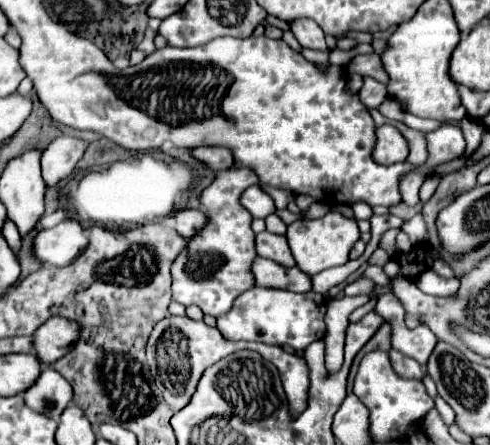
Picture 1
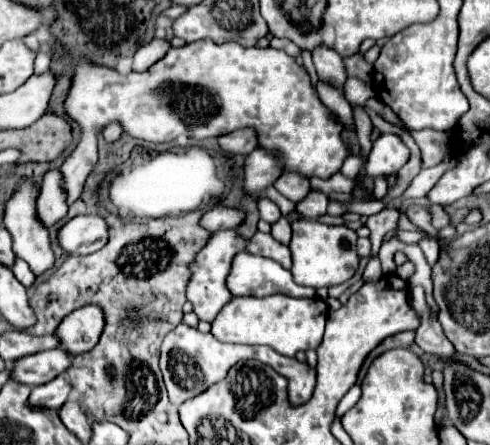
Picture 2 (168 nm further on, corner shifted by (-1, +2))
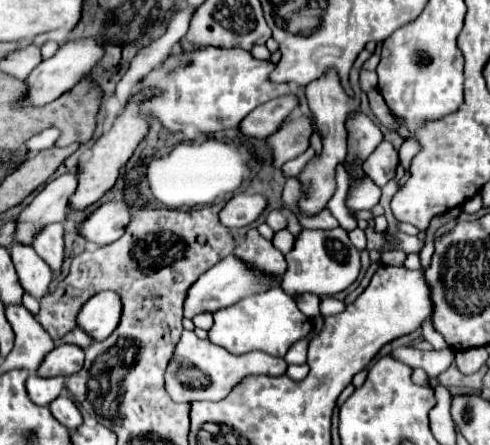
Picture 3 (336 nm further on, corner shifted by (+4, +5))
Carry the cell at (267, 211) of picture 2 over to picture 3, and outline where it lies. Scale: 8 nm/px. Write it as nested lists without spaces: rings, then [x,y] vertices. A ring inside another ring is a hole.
[[[271,210],[271,212],[267,214],[267,224],[277,232],[277,230],[281,230],[281,228],[287,226],[287,220],[285,220],[285,216],[283,216],[279,210]]]

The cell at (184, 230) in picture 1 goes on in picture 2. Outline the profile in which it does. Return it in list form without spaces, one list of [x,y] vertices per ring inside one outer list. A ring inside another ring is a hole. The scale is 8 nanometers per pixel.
[[[216,205],[214,209],[206,211],[202,217],[202,227],[208,231],[220,231],[220,229],[238,229],[244,221],[246,213],[240,209],[232,209],[232,207],[224,207],[224,205]]]

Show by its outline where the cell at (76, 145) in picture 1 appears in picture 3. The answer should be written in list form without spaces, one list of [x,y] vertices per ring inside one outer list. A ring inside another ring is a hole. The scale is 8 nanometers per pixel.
[[[55,222],[55,224],[43,226],[35,234],[31,246],[55,270],[55,274],[59,274],[59,268],[63,262],[63,224]]]

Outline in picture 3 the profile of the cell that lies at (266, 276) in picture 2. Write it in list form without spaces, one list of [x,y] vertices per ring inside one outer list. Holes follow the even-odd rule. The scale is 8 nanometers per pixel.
[[[229,254],[221,262],[217,262],[213,268],[209,268],[205,274],[201,274],[199,280],[187,290],[185,304],[183,304],[185,318],[193,318],[201,310],[213,312],[213,310],[225,308],[229,304],[239,302],[245,296],[265,292],[265,290],[275,288],[279,284],[281,284],[281,276],[273,276],[273,274],[267,274],[267,272],[261,272],[261,270],[253,270],[253,268],[249,268],[249,264],[241,262],[241,258],[235,258],[233,254]]]

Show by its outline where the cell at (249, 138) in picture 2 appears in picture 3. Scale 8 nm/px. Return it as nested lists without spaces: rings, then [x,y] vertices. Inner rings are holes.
[[[295,94],[275,98],[275,100],[259,106],[259,108],[255,108],[249,116],[245,116],[241,120],[241,124],[239,124],[241,134],[249,136],[249,138],[265,140],[265,138],[269,138],[269,134],[279,130],[279,126],[291,116],[291,112],[295,108],[297,108],[297,96]]]

